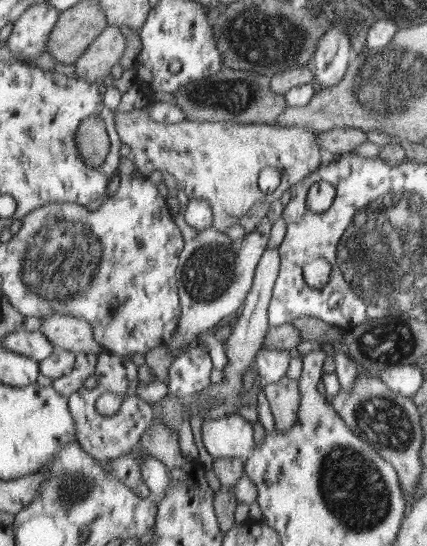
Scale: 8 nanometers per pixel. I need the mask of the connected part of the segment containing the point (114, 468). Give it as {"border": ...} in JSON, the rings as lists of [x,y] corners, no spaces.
{"border":[[[138,442],[137,446],[133,446],[120,458],[102,462],[102,466],[109,473],[117,476],[127,487],[130,487],[130,490],[142,496],[148,495],[148,486],[142,479],[141,460],[144,457],[152,457],[149,450],[145,450],[145,446],[146,443]]]}

